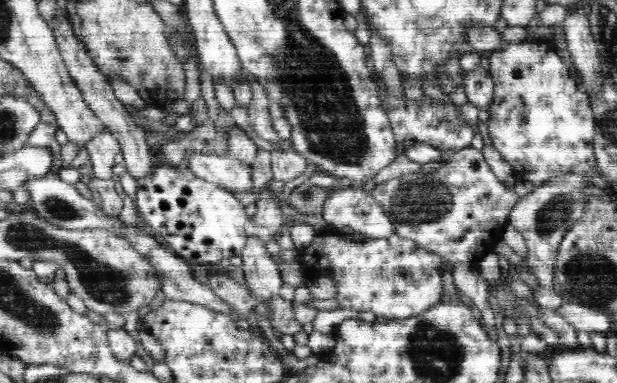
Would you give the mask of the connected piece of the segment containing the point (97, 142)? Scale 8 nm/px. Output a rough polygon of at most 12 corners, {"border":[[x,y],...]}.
{"border":[[108,131],[85,146],[93,177],[112,179],[119,141]]}

